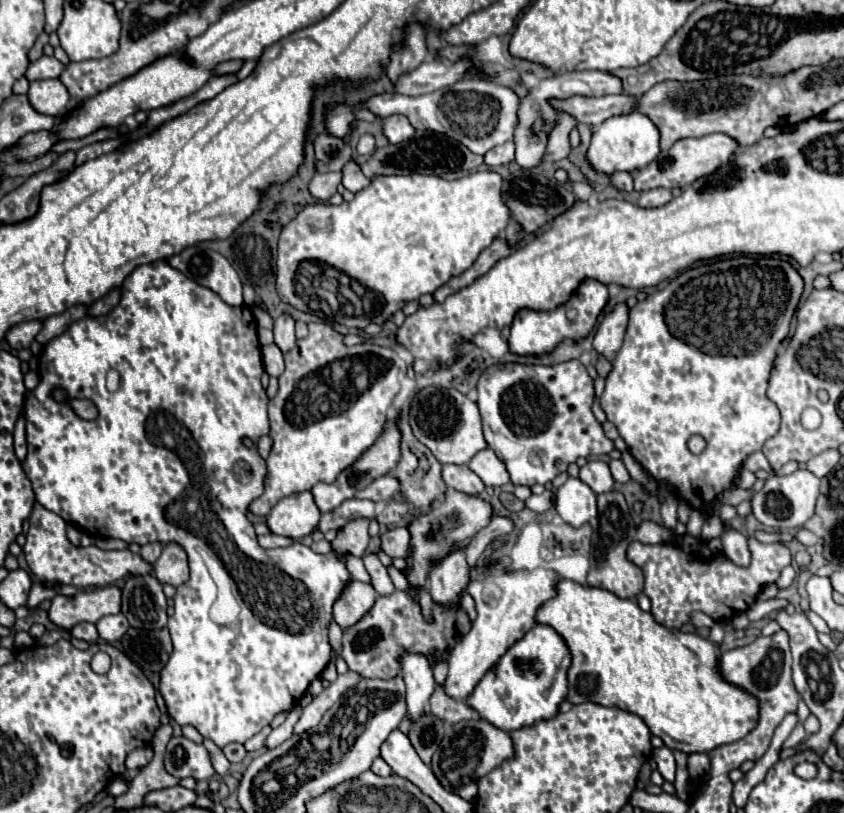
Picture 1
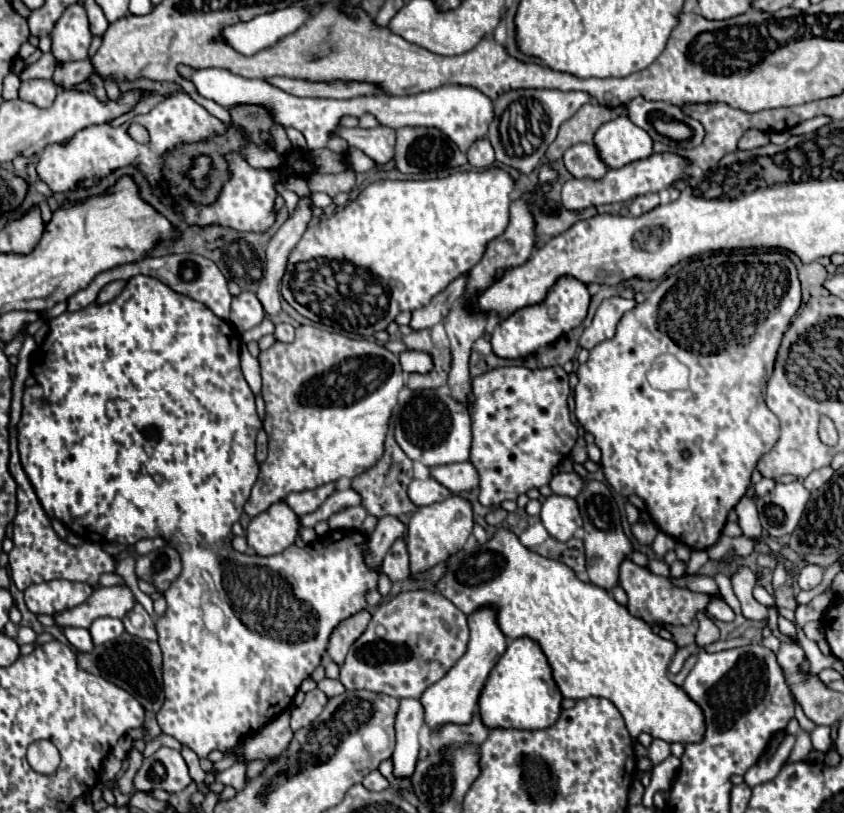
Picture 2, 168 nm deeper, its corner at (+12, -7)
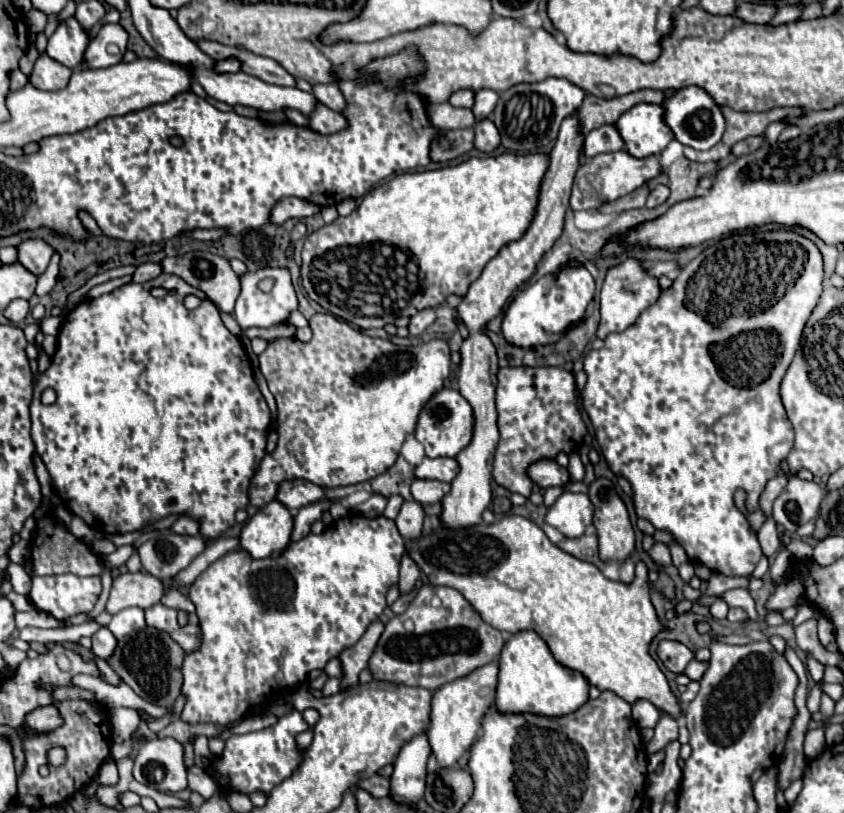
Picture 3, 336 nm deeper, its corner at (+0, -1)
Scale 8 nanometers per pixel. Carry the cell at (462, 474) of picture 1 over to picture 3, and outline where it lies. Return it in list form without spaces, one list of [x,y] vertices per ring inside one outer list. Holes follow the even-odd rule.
[[[414,479],[410,487],[412,487],[412,497],[422,505],[438,503],[450,491],[450,483],[436,479]]]

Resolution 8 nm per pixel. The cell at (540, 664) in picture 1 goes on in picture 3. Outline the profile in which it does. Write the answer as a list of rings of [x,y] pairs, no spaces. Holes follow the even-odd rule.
[[[534,631],[514,633],[498,659],[498,693],[496,709],[502,713],[534,713],[546,717],[562,717],[588,701],[588,681],[576,671],[562,667],[550,653],[546,641]]]

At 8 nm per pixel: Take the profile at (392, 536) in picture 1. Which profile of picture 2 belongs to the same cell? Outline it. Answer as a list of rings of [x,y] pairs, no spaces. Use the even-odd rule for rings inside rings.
[[[400,539],[400,547],[398,547],[398,543],[396,543],[396,547],[394,547],[392,551],[388,551],[388,555],[384,557],[384,561],[382,561],[382,573],[388,575],[390,581],[404,581],[404,579],[410,577],[410,567],[408,567],[408,565],[410,565],[410,563],[408,563],[406,543],[404,543],[404,539]]]

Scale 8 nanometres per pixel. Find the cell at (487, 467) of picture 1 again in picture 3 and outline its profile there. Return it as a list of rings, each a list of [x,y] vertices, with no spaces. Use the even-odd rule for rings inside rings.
[[[424,457],[424,461],[416,467],[418,479],[438,479],[438,481],[452,481],[458,475],[458,461],[456,459],[430,459]]]

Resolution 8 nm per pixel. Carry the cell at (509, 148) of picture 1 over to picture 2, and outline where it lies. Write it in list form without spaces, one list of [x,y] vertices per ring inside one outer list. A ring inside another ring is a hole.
[[[478,139],[478,143],[472,143],[466,155],[468,155],[468,163],[476,169],[484,169],[494,163],[494,149],[488,139]]]

